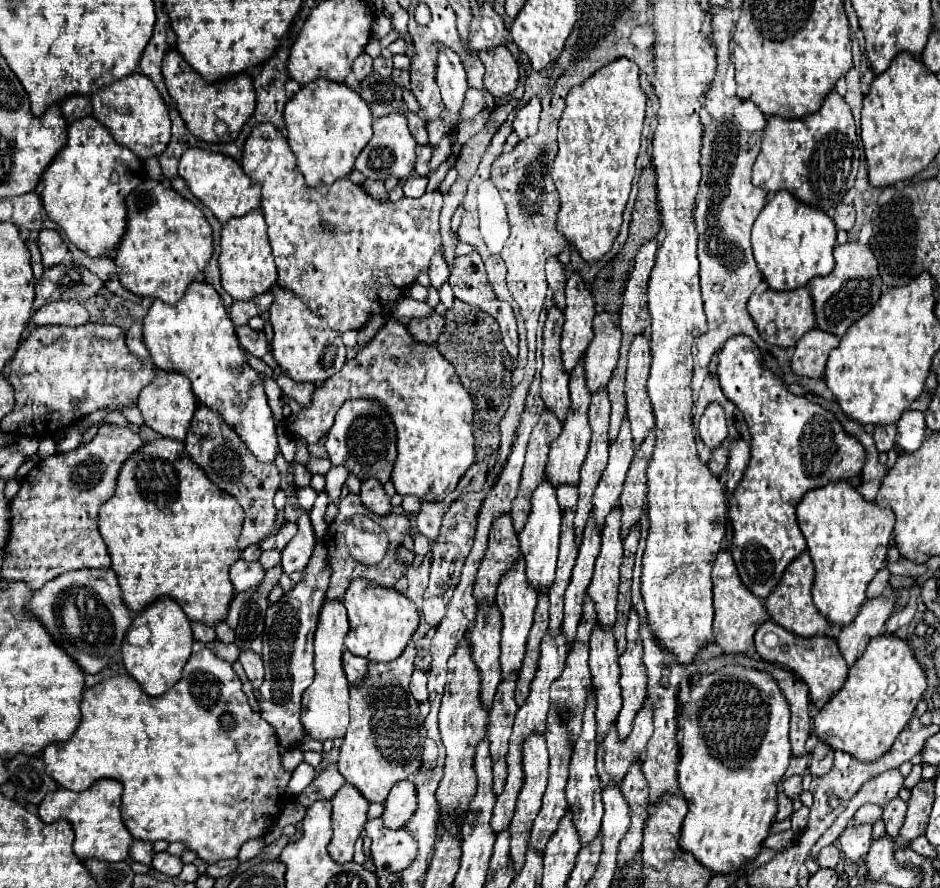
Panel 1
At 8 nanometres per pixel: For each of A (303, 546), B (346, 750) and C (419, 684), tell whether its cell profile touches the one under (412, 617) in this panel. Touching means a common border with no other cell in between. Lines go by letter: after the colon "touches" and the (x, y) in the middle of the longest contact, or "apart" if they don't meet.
A: apart
B: touches (393, 659)
C: apart

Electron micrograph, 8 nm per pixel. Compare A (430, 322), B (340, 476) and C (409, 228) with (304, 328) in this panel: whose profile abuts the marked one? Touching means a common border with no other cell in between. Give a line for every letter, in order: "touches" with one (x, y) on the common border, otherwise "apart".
A: apart
B: apart
C: touches (309, 307)

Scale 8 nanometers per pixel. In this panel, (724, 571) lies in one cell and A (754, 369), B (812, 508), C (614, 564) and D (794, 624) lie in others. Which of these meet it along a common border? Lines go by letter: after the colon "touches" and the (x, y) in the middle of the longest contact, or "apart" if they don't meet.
A: touches (741, 579)
B: apart
C: apart
D: touches (766, 610)

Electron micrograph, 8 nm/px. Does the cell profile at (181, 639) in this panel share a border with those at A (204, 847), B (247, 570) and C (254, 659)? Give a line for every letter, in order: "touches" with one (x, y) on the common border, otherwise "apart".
A: touches (166, 690)
B: apart
C: apart

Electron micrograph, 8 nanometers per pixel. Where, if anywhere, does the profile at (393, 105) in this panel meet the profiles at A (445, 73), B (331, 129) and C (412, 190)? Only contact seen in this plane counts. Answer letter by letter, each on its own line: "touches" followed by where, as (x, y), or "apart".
A: apart
B: touches (366, 103)
C: apart

